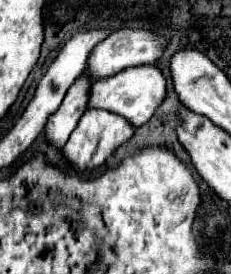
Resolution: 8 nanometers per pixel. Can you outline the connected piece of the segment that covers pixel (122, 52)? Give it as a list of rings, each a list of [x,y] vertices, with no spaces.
[[[133,28],[117,30],[115,36],[103,40],[99,44],[99,48],[93,50],[93,54],[89,56],[89,62],[87,62],[87,74],[93,76],[93,80],[99,80],[99,78],[105,78],[105,76],[113,76],[113,74],[117,74],[117,72],[121,72],[123,68],[129,68],[129,66],[155,64],[155,62],[161,60],[169,42],[171,40],[165,34],[159,34],[159,32],[153,32],[153,30],[133,30]]]

